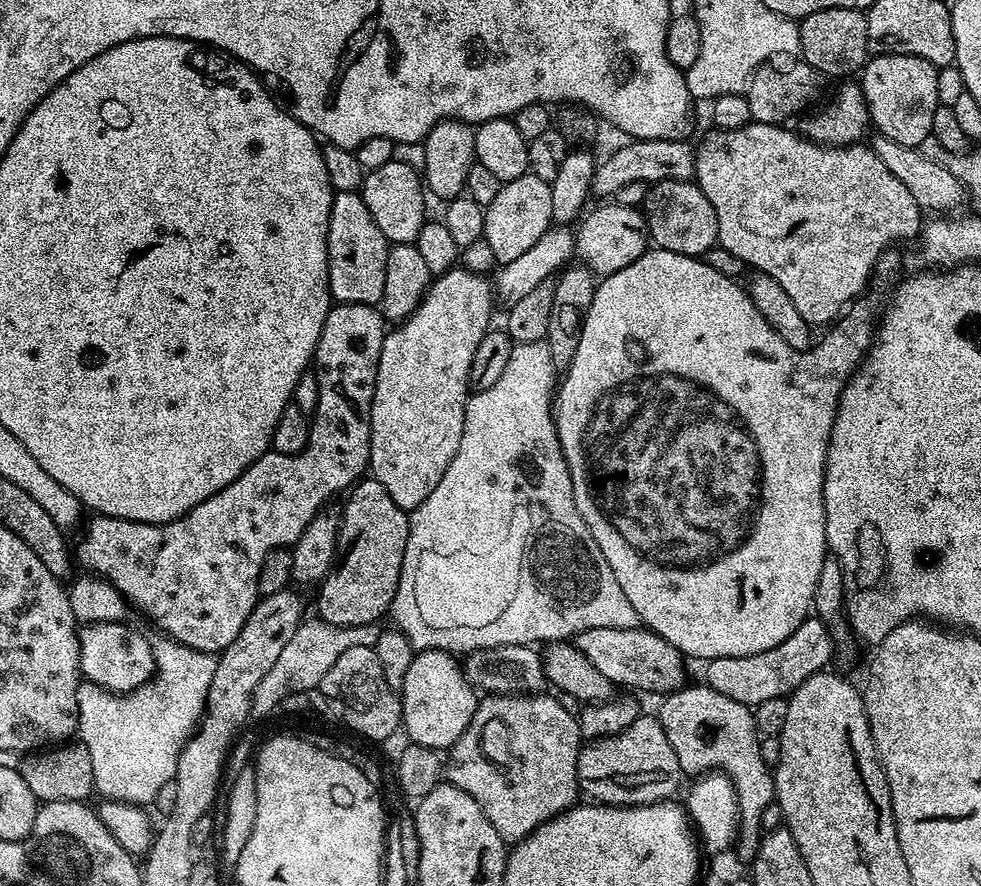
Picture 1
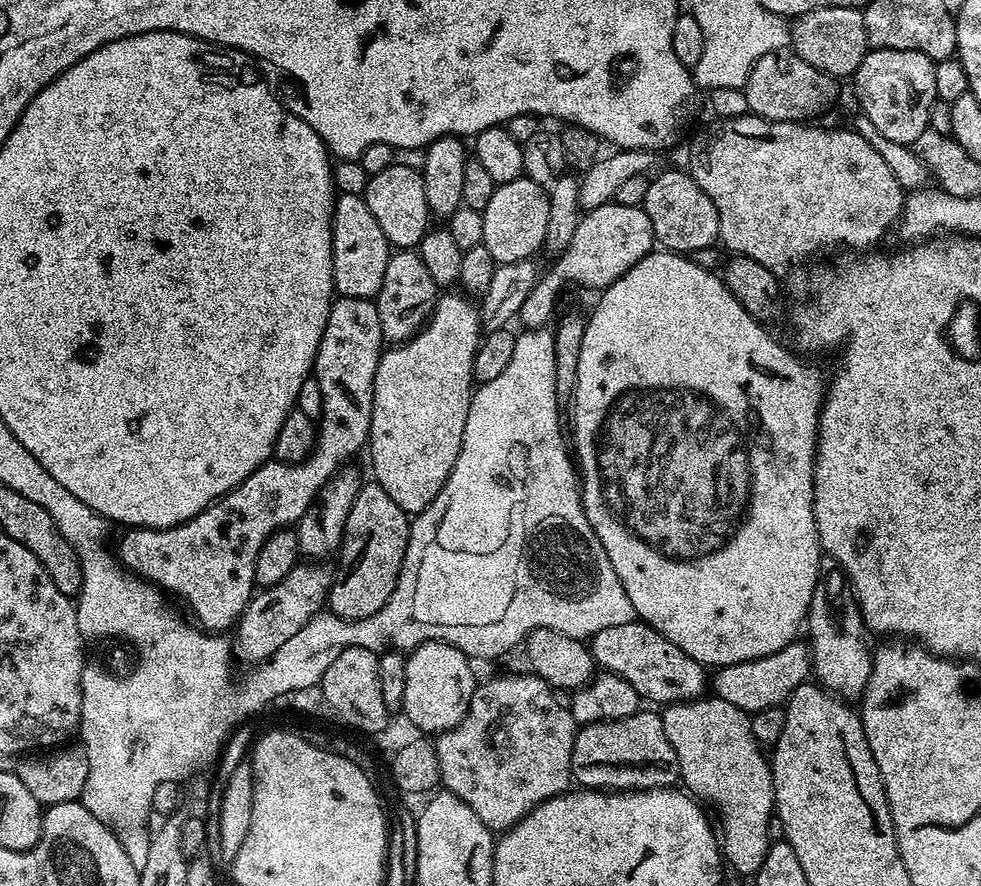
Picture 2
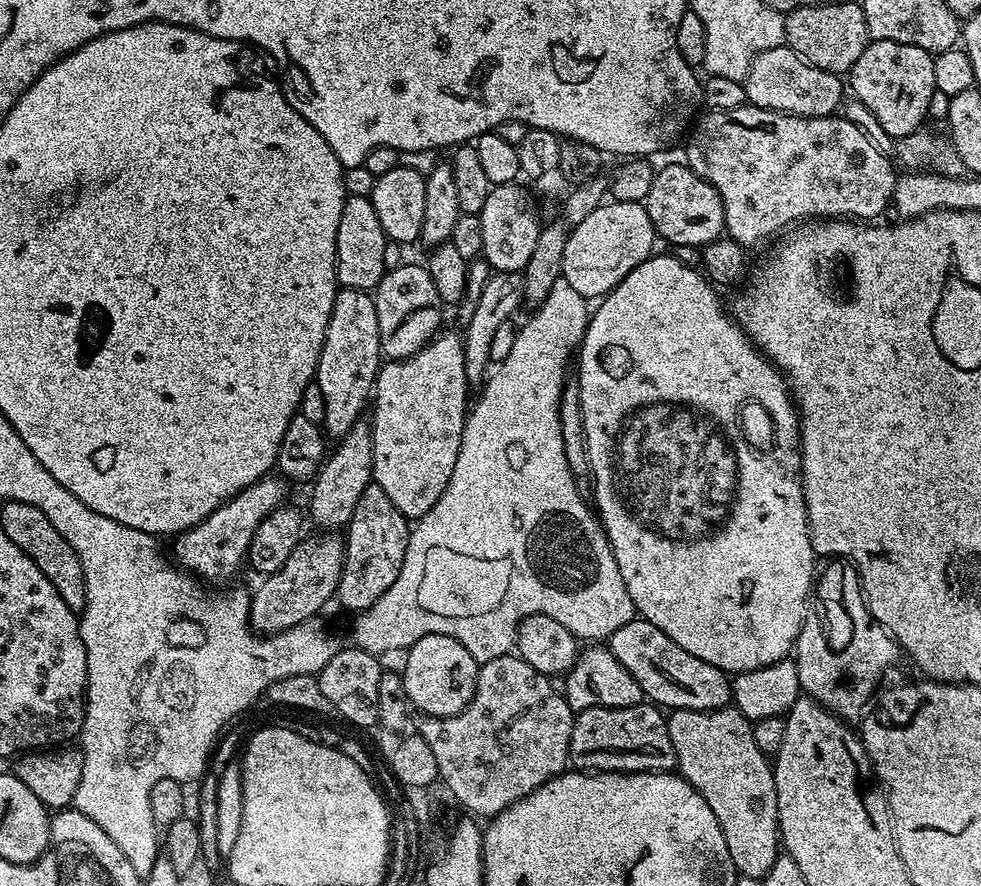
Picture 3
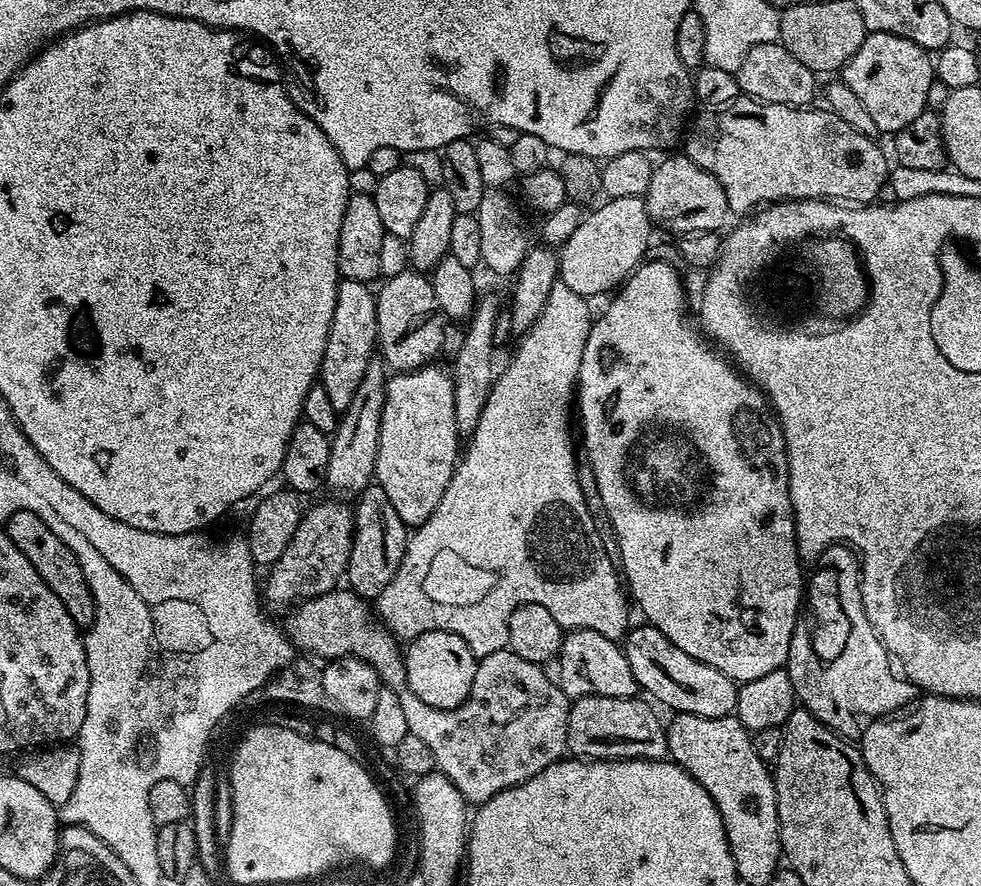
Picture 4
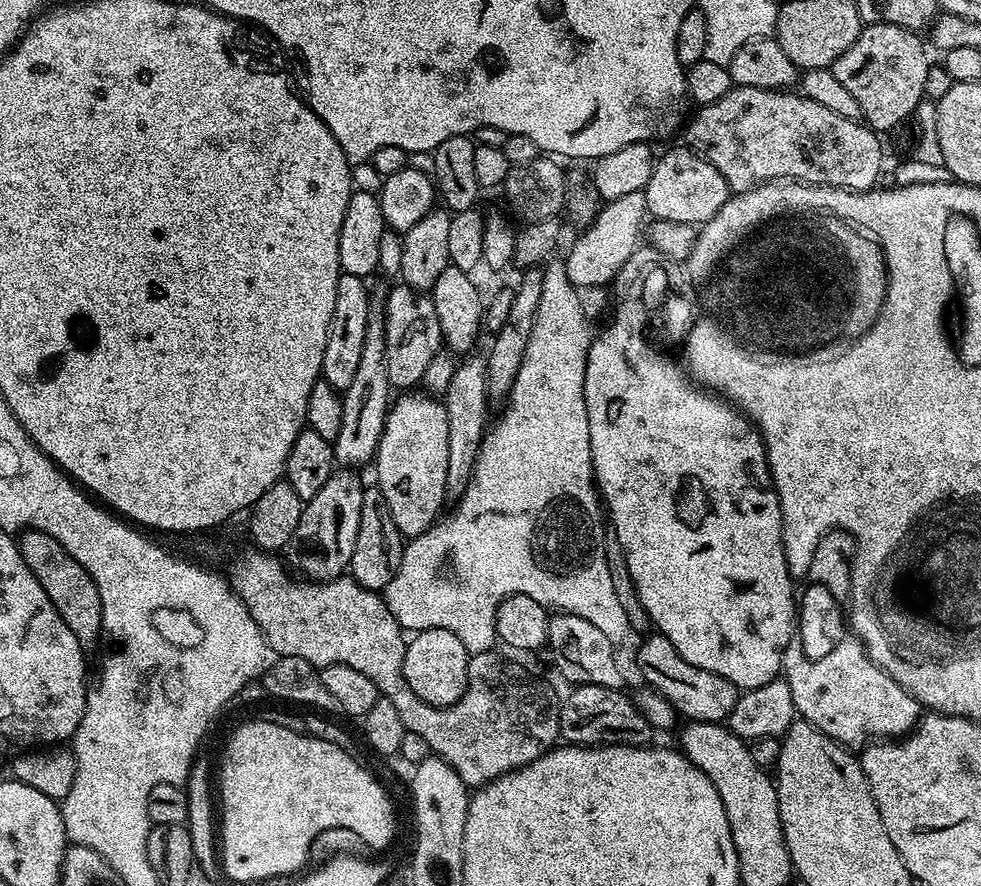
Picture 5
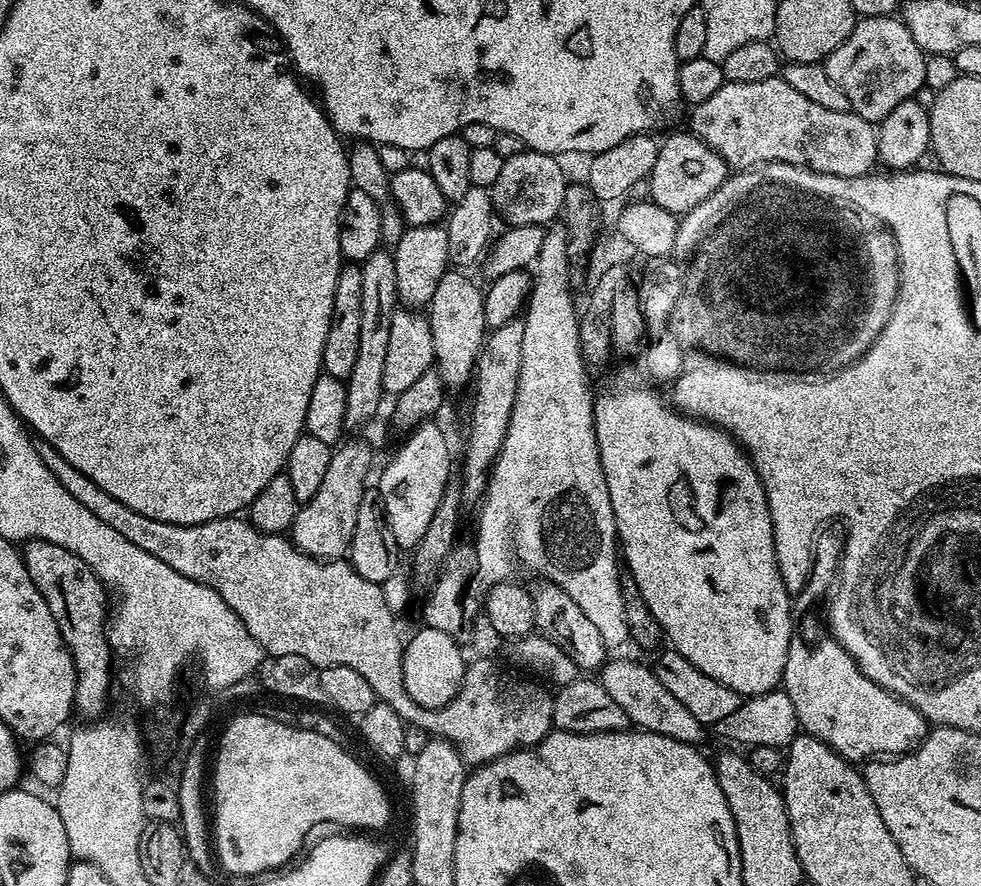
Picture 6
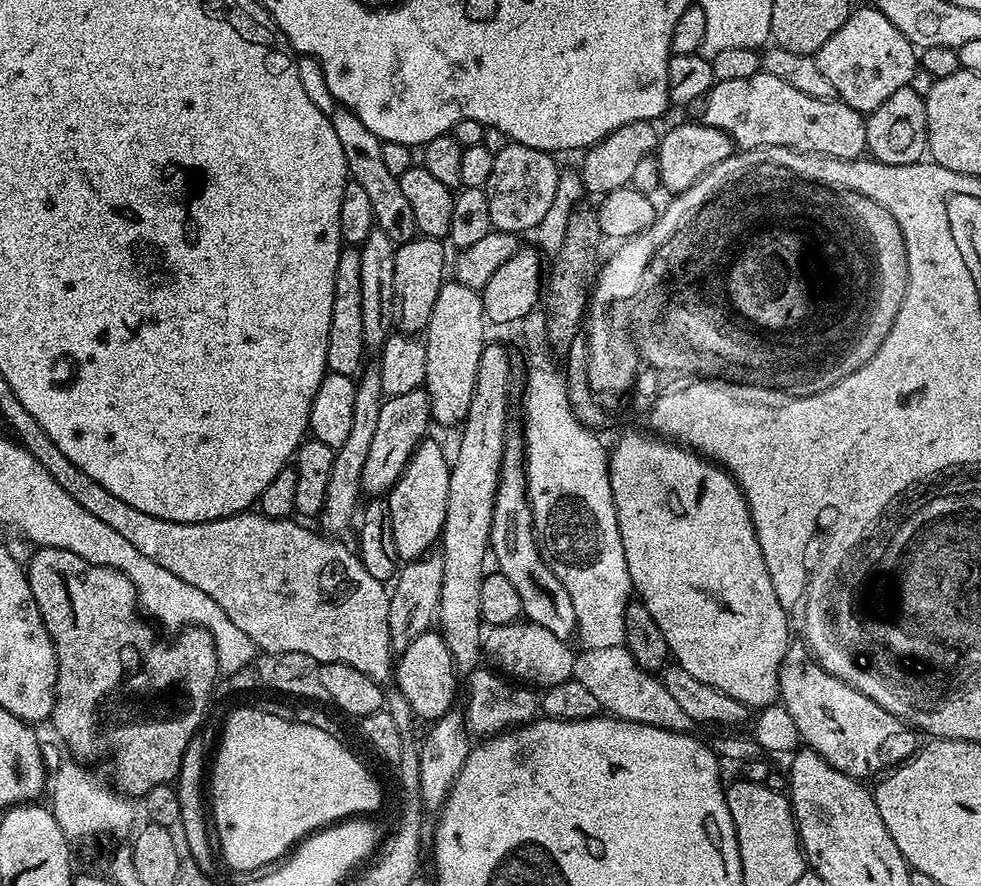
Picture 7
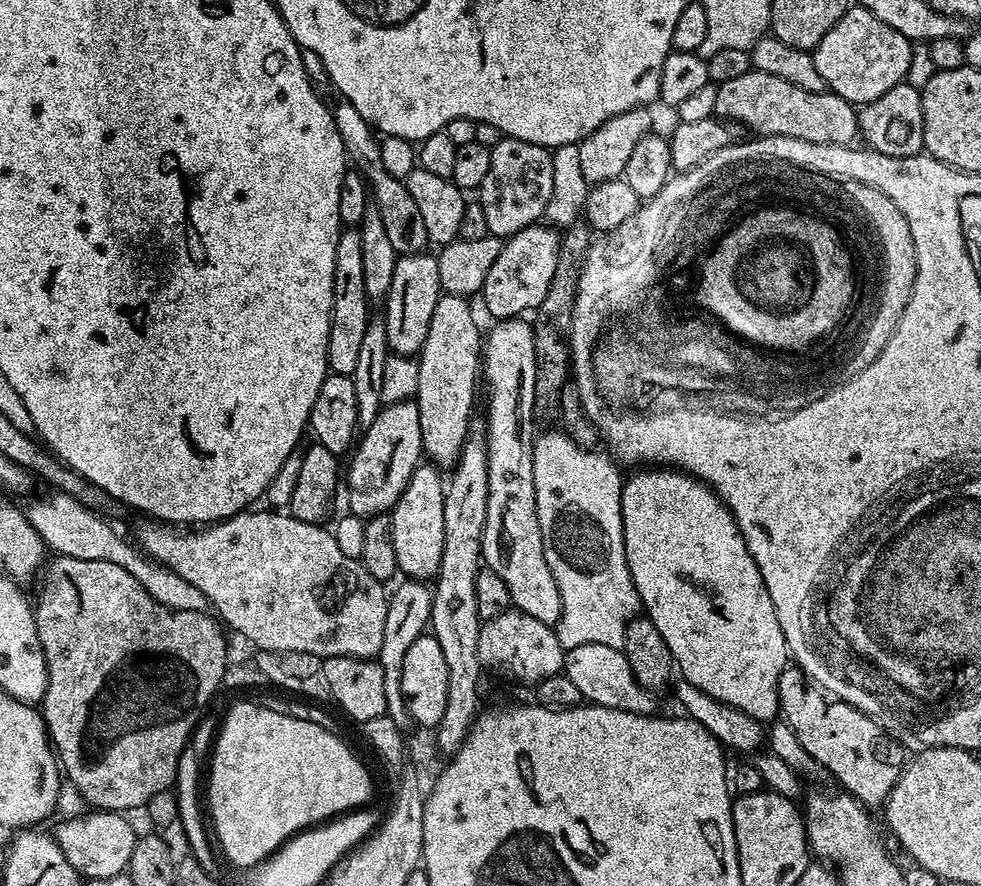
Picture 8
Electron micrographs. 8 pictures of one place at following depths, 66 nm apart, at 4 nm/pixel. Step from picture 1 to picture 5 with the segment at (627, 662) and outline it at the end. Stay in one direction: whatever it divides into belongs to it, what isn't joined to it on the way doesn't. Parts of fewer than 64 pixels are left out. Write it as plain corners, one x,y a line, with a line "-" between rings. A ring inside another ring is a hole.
648,634
643,637
640,649
636,652
636,664
644,675
649,689
664,696
676,709
681,717
689,721
710,722
718,724
727,721
729,714
734,710
738,690
729,680
718,674
710,674
710,670
702,670
702,666
690,666
678,650
665,636

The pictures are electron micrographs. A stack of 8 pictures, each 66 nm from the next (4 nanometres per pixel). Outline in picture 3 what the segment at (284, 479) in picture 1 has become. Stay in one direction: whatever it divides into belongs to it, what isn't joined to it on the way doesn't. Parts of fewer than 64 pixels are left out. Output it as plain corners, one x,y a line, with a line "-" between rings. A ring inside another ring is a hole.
340,288
334,298
330,322
326,326
326,338
322,342
314,381
318,390
322,390
322,399
326,401
326,418
322,428
329,437
342,437
355,424
361,423
363,416
360,415
363,414
364,407
366,407
365,412
369,407
370,397
376,386
376,375
380,373
381,367
382,353
380,350
380,331
378,330
378,310
373,293
354,290
353,288
-
265,478
254,482
246,490
242,490
234,498
230,498
222,506
218,506
218,510
214,510
202,522
198,522
192,528
188,528
179,533
176,545
173,546
171,555
174,557
175,563
179,565
183,571
189,574
195,574
197,577
208,580
224,580
227,576
232,576
239,570
248,558
248,547
254,538
254,530
258,530
258,522
262,522
262,518
266,518
266,514
270,514
275,508
281,507
285,503
284,487
285,481
280,478

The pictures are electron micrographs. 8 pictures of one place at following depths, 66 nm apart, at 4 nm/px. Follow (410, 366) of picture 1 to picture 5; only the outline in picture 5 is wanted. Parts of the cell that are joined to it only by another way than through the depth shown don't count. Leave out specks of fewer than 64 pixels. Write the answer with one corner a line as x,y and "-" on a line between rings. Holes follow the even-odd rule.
420,390
397,395
388,409
374,465
375,483
382,498
386,498
386,506
390,506
390,518
394,518
401,537
421,536
441,515
440,507
446,504
448,461
449,427
443,403
435,395

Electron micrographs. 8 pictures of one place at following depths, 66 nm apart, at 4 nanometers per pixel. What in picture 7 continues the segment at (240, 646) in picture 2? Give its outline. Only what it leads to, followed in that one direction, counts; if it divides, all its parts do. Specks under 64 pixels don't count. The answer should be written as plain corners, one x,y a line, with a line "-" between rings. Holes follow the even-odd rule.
365,367
359,373
356,380
354,423
350,426
350,434
346,437
346,442
342,442
342,446
335,449
334,467
330,470
330,482
326,485
326,500
318,517
318,523
321,524
319,527
328,534
340,534
336,532
342,531
351,520
353,523
358,512
358,505
361,503
362,466
366,463
370,442
374,439
374,429
378,426
380,406
385,399
379,367
367,368
-
356,503
358,503
357,508

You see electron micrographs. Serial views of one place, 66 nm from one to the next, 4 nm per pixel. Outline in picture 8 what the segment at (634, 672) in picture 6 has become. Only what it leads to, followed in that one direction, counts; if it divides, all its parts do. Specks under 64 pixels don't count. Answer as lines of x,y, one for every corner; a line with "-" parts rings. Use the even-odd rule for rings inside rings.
582,643
580,646
567,649
562,674
576,685
587,703
643,716
653,715
657,711
655,695
637,682
633,671
630,670
629,660
619,648
605,646
602,643

